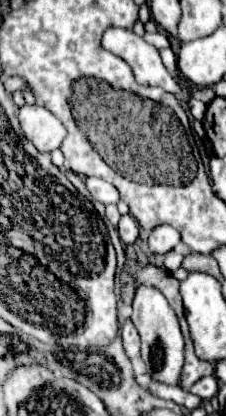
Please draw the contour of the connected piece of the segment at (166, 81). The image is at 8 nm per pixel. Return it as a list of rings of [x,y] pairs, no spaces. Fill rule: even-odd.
[[[107,28],[101,46],[109,50],[111,54],[123,58],[131,68],[139,84],[143,86],[159,86],[171,94],[179,94],[177,80],[167,72],[167,68],[161,62],[161,56],[155,46],[147,44],[141,36],[137,36],[133,30],[123,28]]]

